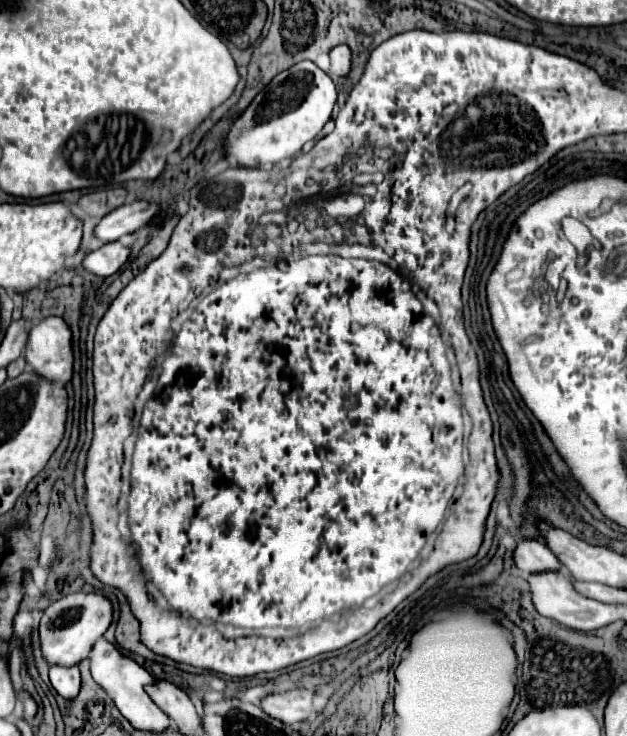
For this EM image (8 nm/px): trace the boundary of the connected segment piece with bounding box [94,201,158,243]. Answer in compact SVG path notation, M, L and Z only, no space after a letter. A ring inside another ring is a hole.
M146 201L124 203L122 207L114 209L106 217L102 217L102 221L94 229L94 235L102 243L116 241L122 235L134 233L136 229L144 227L156 213L158 213L158 207L152 203L146 203Z

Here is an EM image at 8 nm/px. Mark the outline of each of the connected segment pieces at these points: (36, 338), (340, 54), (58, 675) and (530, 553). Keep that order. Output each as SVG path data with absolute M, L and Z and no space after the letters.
M60 317L42 319L28 331L24 359L46 381L68 383L72 379L70 329Z
M348 45L334 47L330 51L330 59L332 59L332 71L338 77L348 75L348 71L350 71L350 49L348 49Z
M50 667L50 683L56 693L68 701L72 701L80 691L80 671L78 667Z
M520 541L514 553L514 563L524 575L546 573L546 571L560 571L560 559L546 549L546 545L538 541Z

